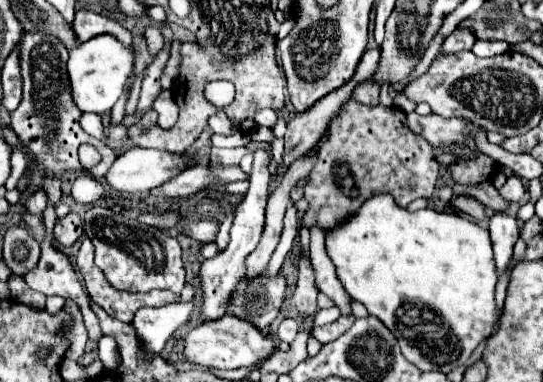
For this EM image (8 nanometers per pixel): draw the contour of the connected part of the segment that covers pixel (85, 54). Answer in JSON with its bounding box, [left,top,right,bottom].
[67,35,139,115]

